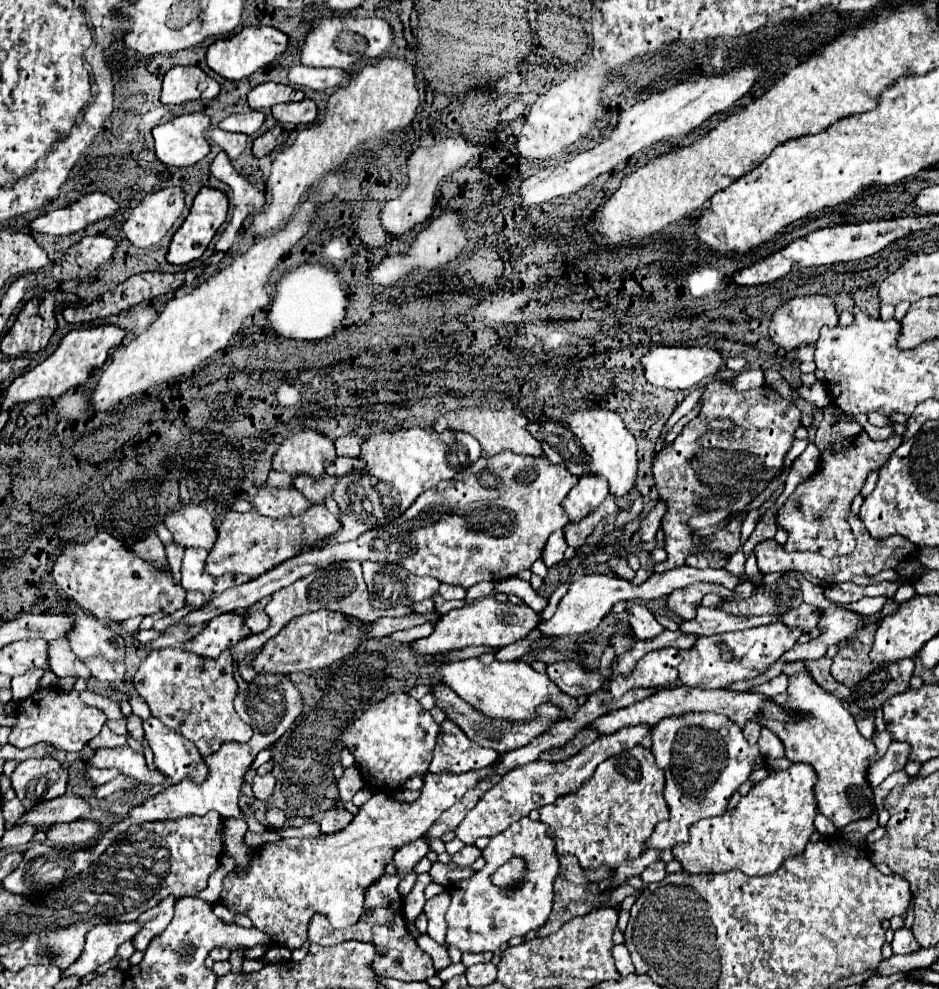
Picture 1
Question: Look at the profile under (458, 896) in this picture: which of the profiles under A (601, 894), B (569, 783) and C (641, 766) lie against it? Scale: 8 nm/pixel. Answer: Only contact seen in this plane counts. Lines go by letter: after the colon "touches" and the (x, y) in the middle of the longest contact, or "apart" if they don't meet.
A: touches (553, 894)
B: touches (508, 826)
C: touches (549, 836)

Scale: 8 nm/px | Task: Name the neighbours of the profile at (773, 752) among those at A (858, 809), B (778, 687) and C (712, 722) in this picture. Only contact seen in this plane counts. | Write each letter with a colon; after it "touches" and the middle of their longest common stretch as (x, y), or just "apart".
A: touches (776, 736)
B: apart
C: touches (760, 753)

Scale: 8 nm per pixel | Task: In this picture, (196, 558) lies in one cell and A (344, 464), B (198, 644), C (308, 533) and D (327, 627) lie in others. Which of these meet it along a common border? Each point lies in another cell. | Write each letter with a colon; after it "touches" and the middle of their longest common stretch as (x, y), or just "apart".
A: apart
B: apart
C: touches (205, 568)
D: apart

